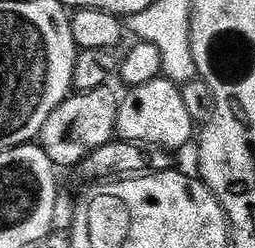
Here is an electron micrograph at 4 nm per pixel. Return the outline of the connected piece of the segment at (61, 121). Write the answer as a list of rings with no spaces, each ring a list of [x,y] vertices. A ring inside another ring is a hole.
[[[105,84],[90,91],[73,92],[65,102],[58,104],[58,108],[54,108],[54,112],[50,112],[50,120],[46,120],[42,128],[38,145],[57,168],[79,167],[85,158],[117,137],[121,95],[115,94],[110,87]]]

